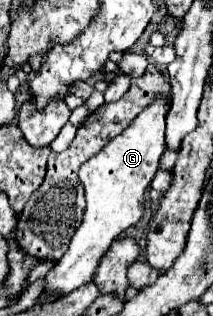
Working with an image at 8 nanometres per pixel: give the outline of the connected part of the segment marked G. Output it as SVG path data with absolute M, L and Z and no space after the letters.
M156 97L118 137L114 137L96 157L92 157L90 161L86 161L80 169L80 181L86 189L86 211L84 211L84 219L80 229L76 231L76 235L70 241L68 251L64 253L64 257L54 265L54 269L44 277L46 279L46 289L56 291L60 295L66 295L78 287L82 287L84 283L92 281L94 269L98 267L98 261L102 259L102 255L106 253L106 249L110 249L114 237L122 235L128 227L136 225L144 213L144 191L150 185L150 181L154 179L156 171L158 171L158 161L164 153L164 117L170 109L170 99L168 97Z

